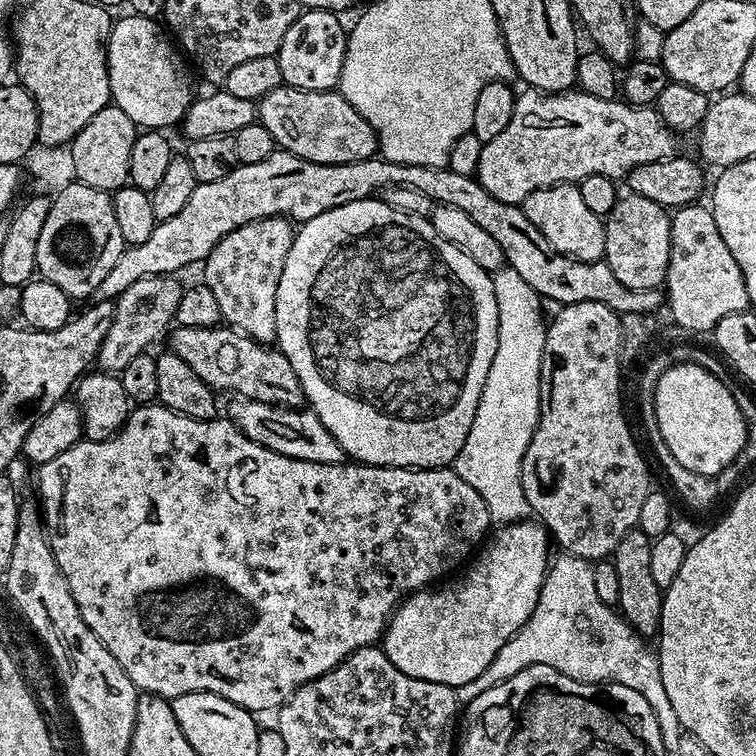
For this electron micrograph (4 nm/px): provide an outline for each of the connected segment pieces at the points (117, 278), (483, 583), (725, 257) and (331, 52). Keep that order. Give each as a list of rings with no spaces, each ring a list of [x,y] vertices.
[[[283,150],[272,152],[270,158],[265,158],[263,162],[237,164],[234,170],[230,170],[230,174],[226,174],[226,178],[222,178],[218,182],[197,184],[194,194],[190,194],[190,198],[186,201],[186,206],[182,206],[181,212],[174,214],[174,218],[159,221],[154,234],[150,234],[150,238],[146,238],[146,242],[129,244],[125,247],[123,254],[118,258],[118,262],[114,262],[114,266],[110,269],[110,274],[106,274],[106,278],[102,278],[102,282],[96,287],[95,299],[115,300],[116,297],[124,293],[126,286],[134,286],[134,282],[138,282],[142,278],[176,274],[179,273],[179,268],[184,268],[187,264],[199,265],[208,257],[210,250],[214,250],[214,246],[218,246],[218,242],[222,242],[222,238],[226,238],[226,234],[230,234],[230,230],[238,230],[238,226],[246,226],[250,222],[271,216],[282,216],[293,222],[303,222],[310,218],[318,218],[318,214],[326,214],[326,210],[334,210],[338,206],[346,206],[350,202],[375,197],[381,190],[392,187],[413,188],[430,198],[433,205],[445,204],[446,206],[458,206],[458,210],[466,210],[466,214],[470,214],[470,218],[474,218],[474,222],[478,222],[478,226],[482,226],[482,230],[486,230],[486,234],[490,234],[490,238],[494,238],[494,242],[498,242],[498,246],[502,246],[502,254],[507,267],[518,270],[518,274],[522,274],[525,282],[530,282],[533,290],[545,301],[557,300],[557,305],[560,306],[574,302],[602,302],[606,306],[610,306],[610,310],[614,310],[617,314],[628,312],[655,313],[659,304],[661,307],[662,296],[657,289],[634,290],[630,286],[622,286],[622,282],[618,282],[618,278],[614,278],[614,270],[610,270],[610,266],[604,260],[576,260],[573,256],[563,256],[560,252],[553,252],[550,242],[546,242],[542,230],[538,230],[538,226],[534,226],[534,222],[530,222],[530,218],[526,218],[521,205],[498,202],[498,198],[494,198],[480,185],[480,181],[476,179],[475,175],[458,174],[447,167],[435,168],[434,166],[395,164],[383,158],[350,162],[349,164],[319,164],[318,162],[310,162],[306,158],[298,158]]]
[[[535,519],[519,520],[517,524],[505,524],[497,527],[491,533],[487,543],[483,545],[479,555],[463,569],[463,572],[465,571],[464,576],[457,575],[455,578],[445,579],[439,586],[421,588],[420,591],[412,593],[408,599],[403,600],[396,607],[395,612],[392,614],[392,619],[388,621],[388,627],[384,629],[382,637],[382,647],[384,653],[390,658],[390,662],[394,662],[394,666],[398,666],[398,670],[402,670],[402,674],[410,674],[410,678],[418,678],[426,682],[438,682],[454,689],[462,687],[466,682],[474,682],[474,678],[478,678],[478,674],[482,674],[482,670],[486,670],[486,666],[490,666],[490,662],[494,662],[494,654],[498,654],[498,650],[502,650],[502,646],[506,646],[508,639],[528,621],[530,614],[534,614],[534,606],[538,606],[538,594],[542,590],[544,575],[548,573],[548,565],[550,563],[548,544],[550,545],[548,529]]]
[[[699,203],[677,208],[671,213],[672,249],[668,259],[668,275],[666,277],[666,308],[672,311],[672,320],[680,328],[688,332],[711,333],[726,318],[726,314],[743,312],[749,307],[746,282],[742,278],[742,270],[738,270],[738,262],[734,262],[734,254],[722,242],[722,234],[718,234],[718,226],[714,222],[711,211],[707,207],[700,208]]]
[[[309,8],[286,30],[282,46],[275,58],[282,70],[284,83],[298,90],[333,91],[340,83],[342,62],[348,45],[348,32],[340,25],[341,17],[334,12]]]

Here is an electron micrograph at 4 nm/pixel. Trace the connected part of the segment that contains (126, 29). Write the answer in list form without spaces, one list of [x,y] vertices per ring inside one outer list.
[[[127,15],[113,23],[108,36],[111,103],[141,129],[168,130],[171,124],[179,125],[183,121],[194,99],[185,57],[167,35],[160,33],[161,25],[153,17]]]

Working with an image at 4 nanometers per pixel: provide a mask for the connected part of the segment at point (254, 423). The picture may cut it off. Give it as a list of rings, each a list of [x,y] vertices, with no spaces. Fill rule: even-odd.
[[[243,398],[229,400],[232,401],[228,404],[227,419],[235,424],[238,431],[246,434],[246,438],[290,458],[323,464],[345,463],[346,457],[342,446],[338,446],[338,438],[334,438],[334,434],[330,434],[330,430],[322,426],[315,412],[300,408],[281,408],[279,404]]]

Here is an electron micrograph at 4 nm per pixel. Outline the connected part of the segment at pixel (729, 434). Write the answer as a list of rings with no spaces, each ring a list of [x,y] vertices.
[[[680,364],[667,368],[654,380],[654,410],[658,414],[658,430],[660,436],[666,438],[666,446],[670,446],[670,454],[682,462],[682,466],[700,474],[715,478],[720,471],[726,469],[743,450],[747,440],[750,424],[746,421],[739,401],[734,398],[732,389],[728,388],[714,374],[700,365]]]

